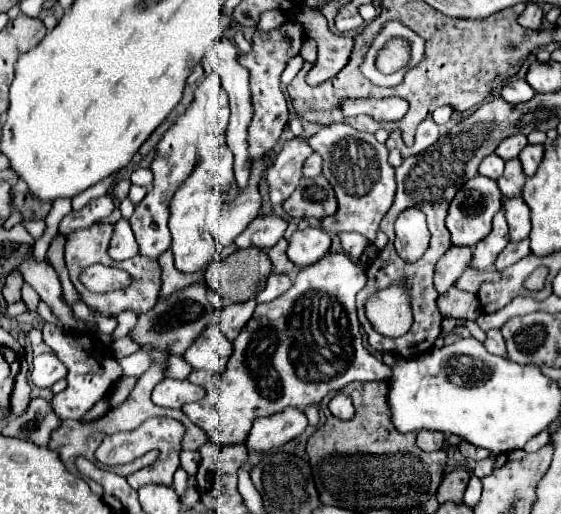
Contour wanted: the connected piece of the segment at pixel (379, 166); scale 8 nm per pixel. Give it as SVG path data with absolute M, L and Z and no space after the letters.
M331 123L321 127L309 145L323 157L323 173L335 189L339 211L323 219L323 229L329 233L357 231L369 241L375 239L383 215L389 211L395 195L395 169L387 161L387 147L371 133L361 133L347 123Z

